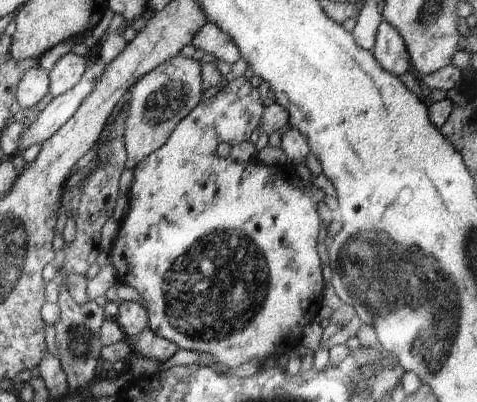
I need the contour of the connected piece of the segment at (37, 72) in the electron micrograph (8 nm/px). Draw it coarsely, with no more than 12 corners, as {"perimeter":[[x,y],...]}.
{"perimeter":[[41,67],[19,82],[20,109],[34,108],[48,93],[50,81]]}

